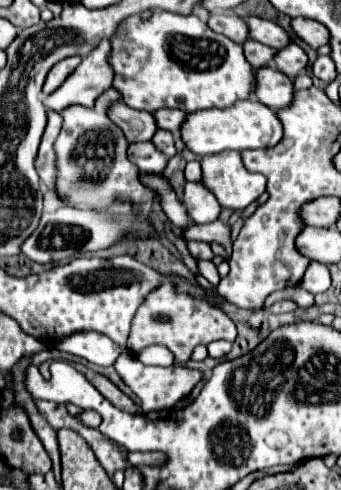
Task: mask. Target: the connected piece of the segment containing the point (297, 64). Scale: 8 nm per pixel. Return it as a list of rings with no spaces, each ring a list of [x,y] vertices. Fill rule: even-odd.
[[[292,43],[292,45],[284,47],[282,51],[278,51],[278,55],[274,57],[272,63],[274,63],[276,69],[286,73],[288,77],[296,77],[300,71],[306,69],[308,55],[296,43]]]

